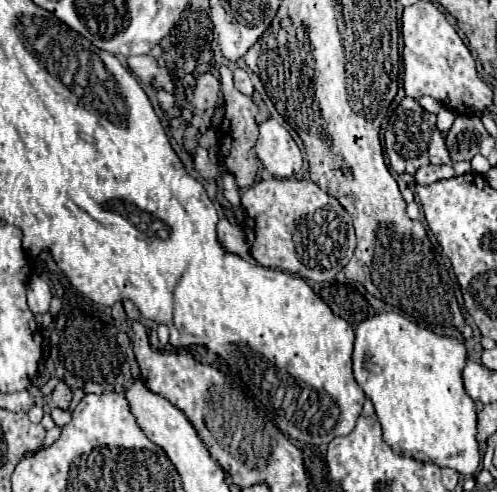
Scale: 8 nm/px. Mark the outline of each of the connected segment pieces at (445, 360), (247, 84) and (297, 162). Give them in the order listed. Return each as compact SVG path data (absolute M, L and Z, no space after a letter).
M382 312L366 318L356 326L354 344L354 378L376 408L382 424L384 442L398 454L448 466L460 476L474 476L480 466L480 450L476 442L476 408L474 400L464 392L462 368L466 364L466 348L462 342L438 336L410 322L399 312Z
M236 68L236 70L234 70L234 86L236 86L242 94L246 94L246 96L252 96L252 92L254 92L252 82L250 82L250 76L248 76L246 70L242 70L242 68Z
M274 118L260 124L260 136L254 150L264 168L276 178L292 178L302 168L302 152L298 144Z

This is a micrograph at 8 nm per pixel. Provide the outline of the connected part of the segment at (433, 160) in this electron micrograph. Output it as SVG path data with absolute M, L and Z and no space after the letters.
M404 98L394 112L394 118L390 118L386 132L384 132L384 146L386 146L386 154L390 160L390 168L398 174L408 172L414 174L420 166L430 164L452 164L450 156L446 152L446 144L444 144L444 136L440 134L440 130L436 128L436 116L422 110L420 104L414 98Z

